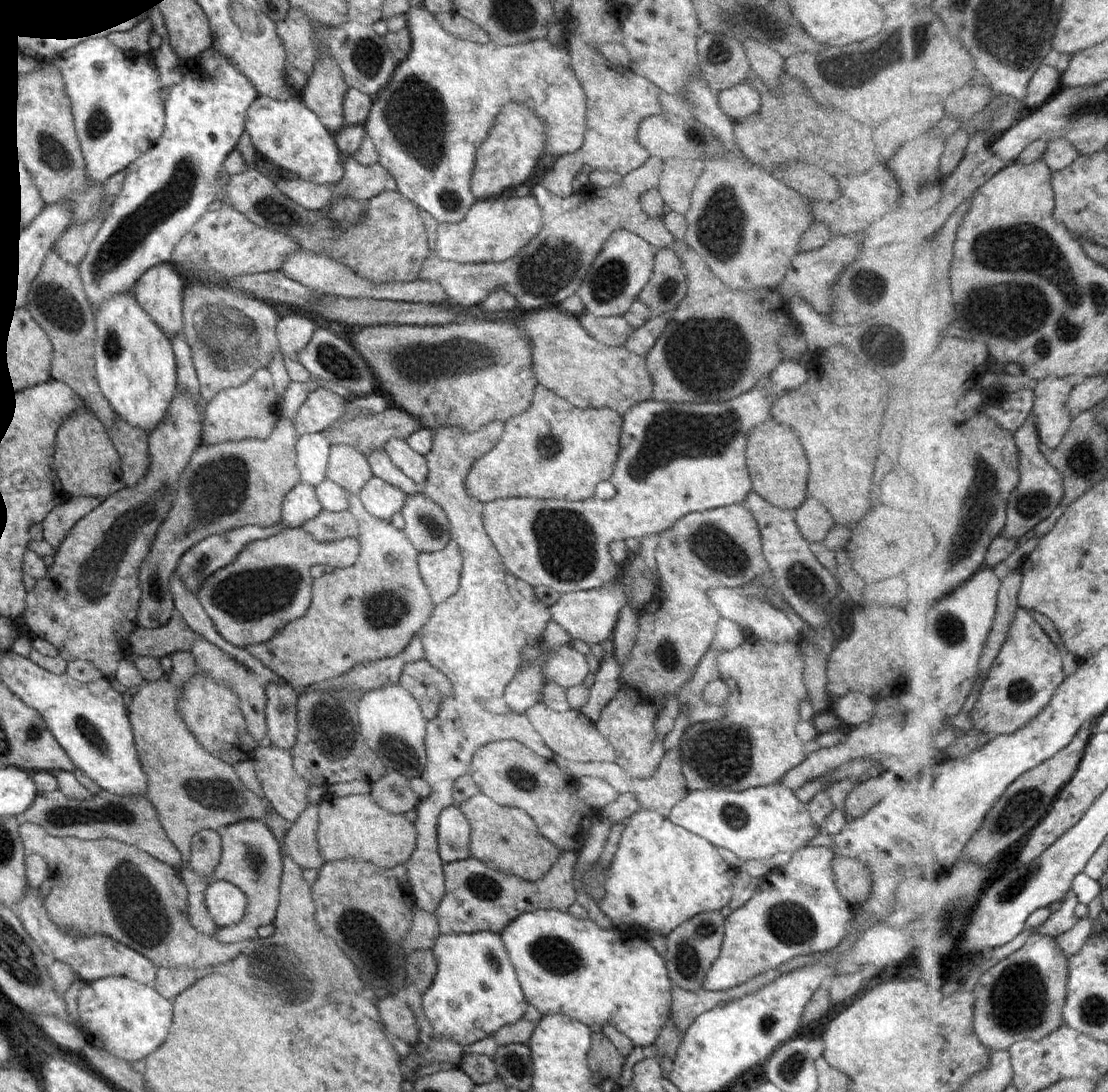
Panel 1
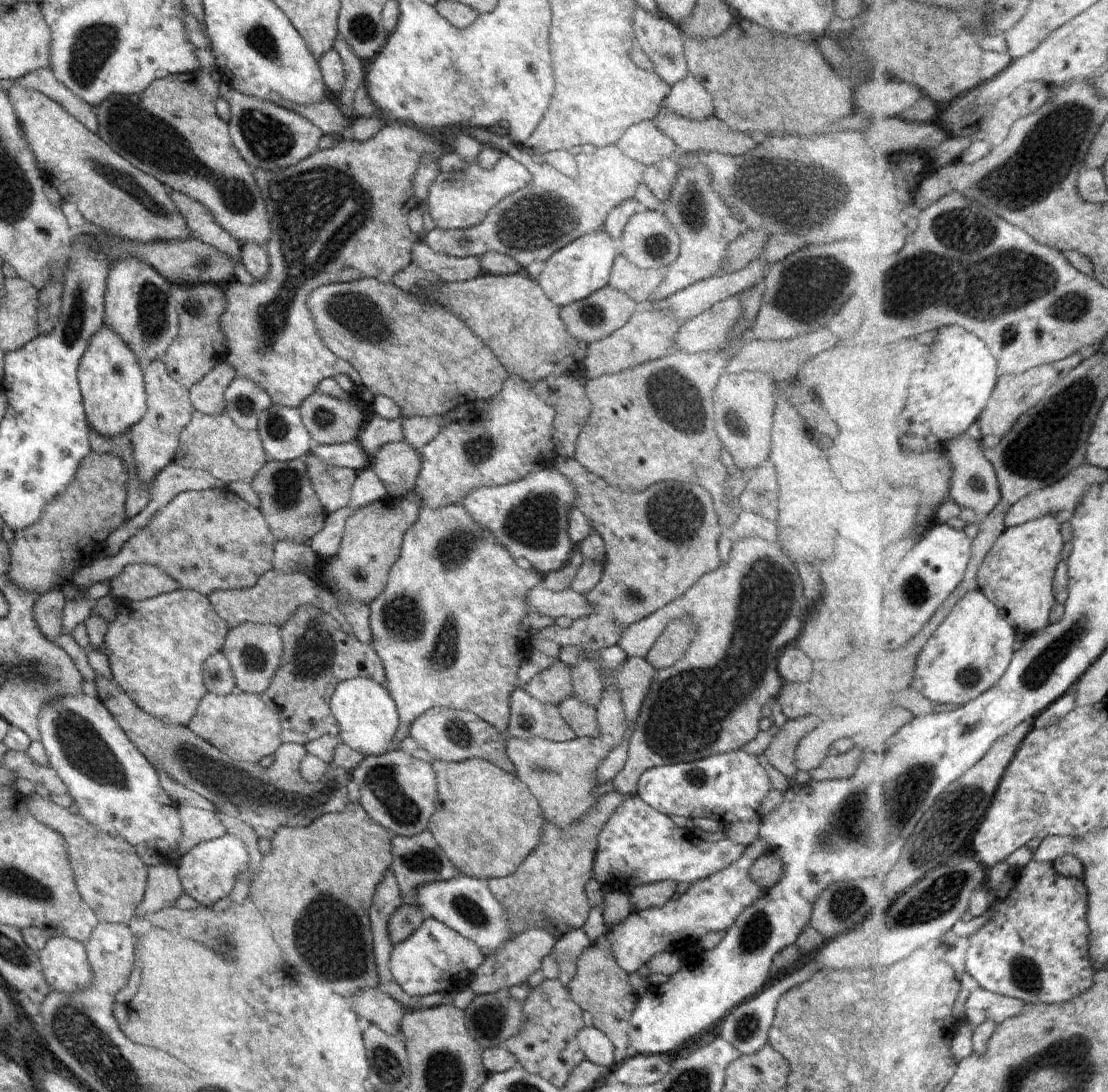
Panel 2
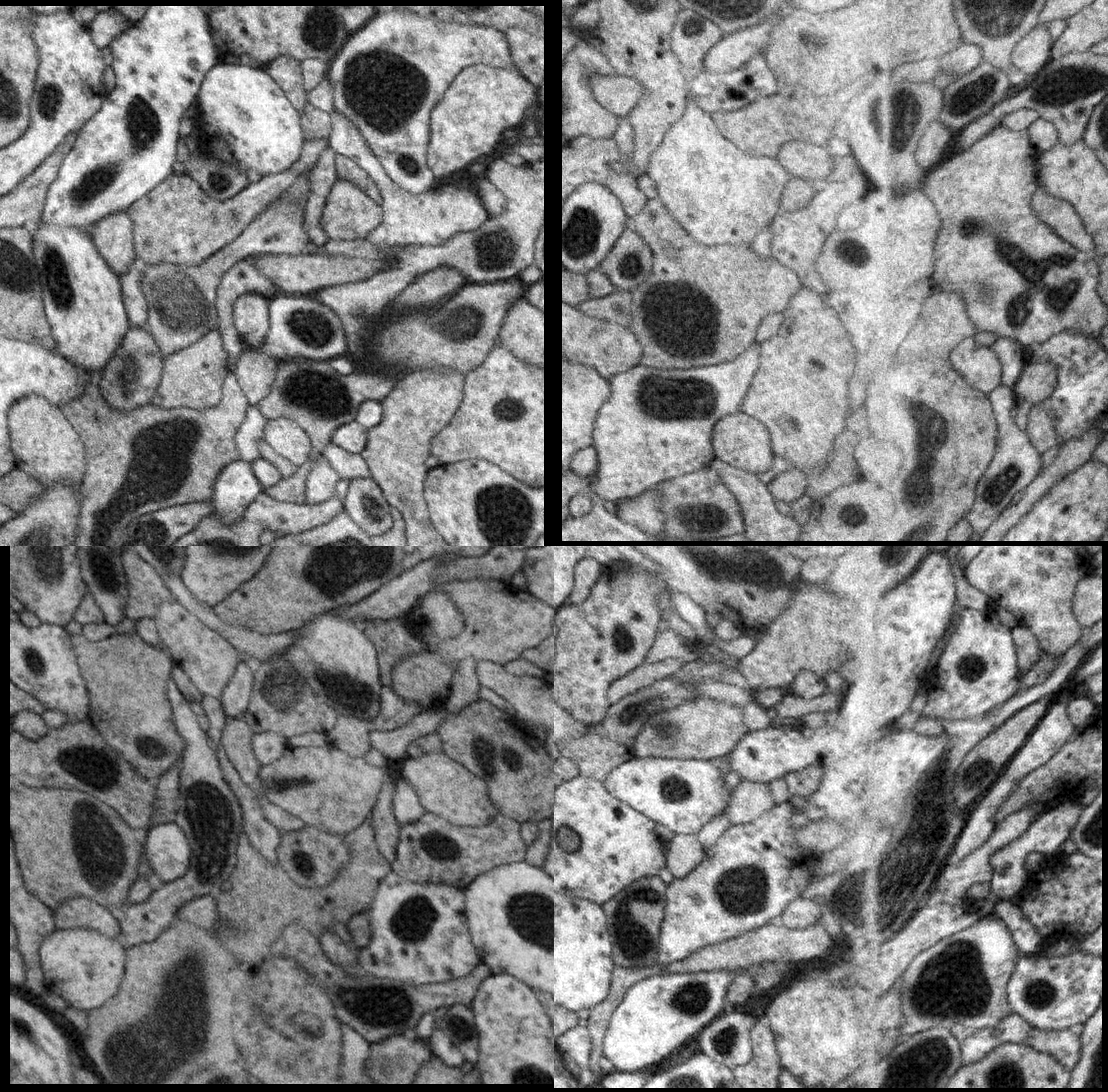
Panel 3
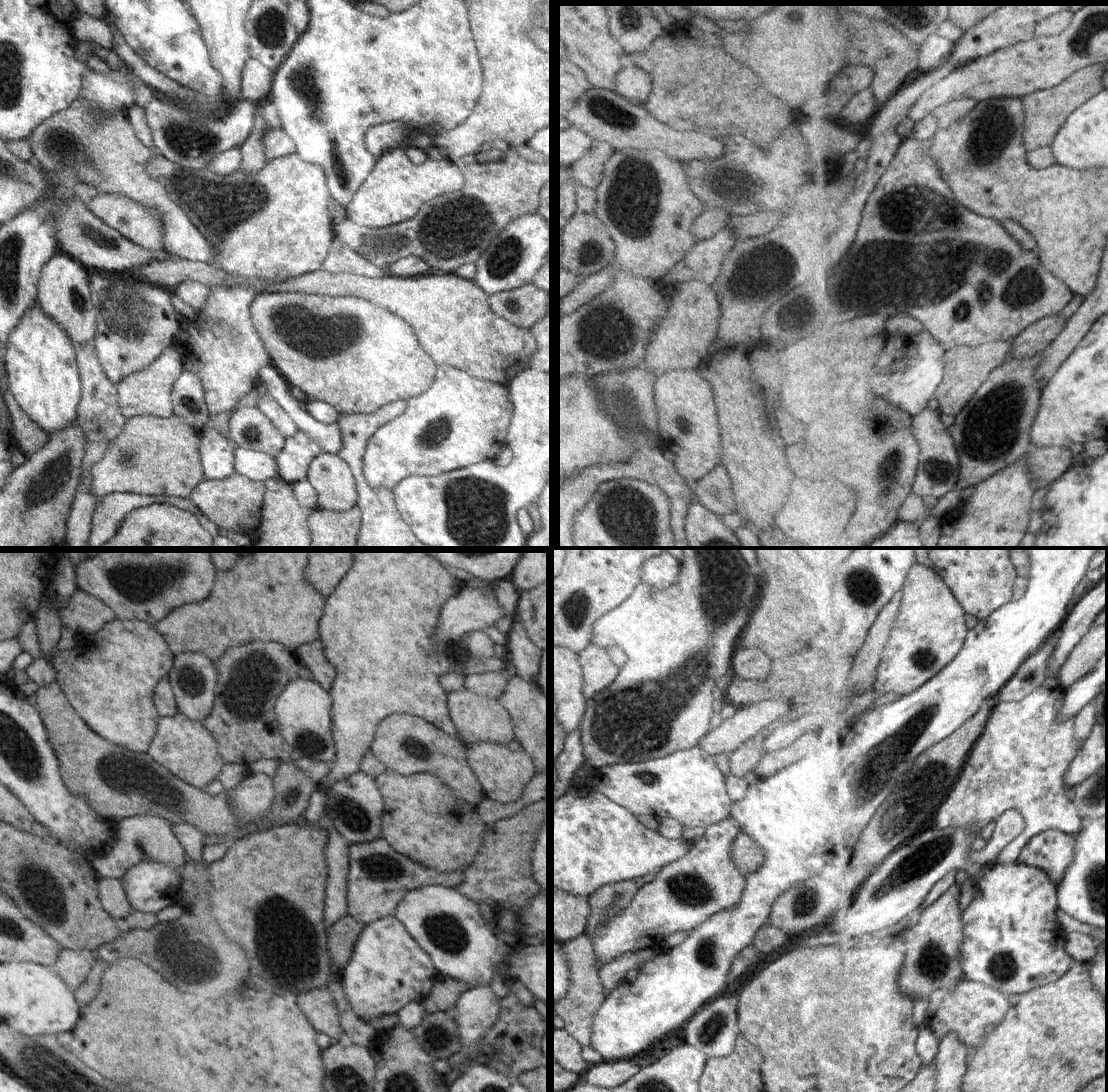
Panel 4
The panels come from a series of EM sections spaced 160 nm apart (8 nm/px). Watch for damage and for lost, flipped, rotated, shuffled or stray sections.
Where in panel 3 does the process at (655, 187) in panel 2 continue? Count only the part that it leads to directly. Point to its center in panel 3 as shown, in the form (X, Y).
(637, 9)

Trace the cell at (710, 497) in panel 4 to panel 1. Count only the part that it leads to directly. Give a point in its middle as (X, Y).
(814, 523)

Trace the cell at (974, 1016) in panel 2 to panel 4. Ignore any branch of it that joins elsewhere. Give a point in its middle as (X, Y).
(972, 1008)

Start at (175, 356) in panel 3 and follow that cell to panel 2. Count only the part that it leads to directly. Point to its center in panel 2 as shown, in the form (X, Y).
(208, 396)

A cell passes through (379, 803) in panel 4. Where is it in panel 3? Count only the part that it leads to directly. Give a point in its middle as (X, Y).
(407, 808)

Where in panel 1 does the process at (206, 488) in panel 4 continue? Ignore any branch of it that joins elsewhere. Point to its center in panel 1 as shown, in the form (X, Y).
(327, 527)

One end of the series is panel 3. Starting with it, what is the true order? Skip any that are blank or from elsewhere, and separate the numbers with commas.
3, 1, 4, 2

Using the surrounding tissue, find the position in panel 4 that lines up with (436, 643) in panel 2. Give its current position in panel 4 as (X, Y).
(383, 653)

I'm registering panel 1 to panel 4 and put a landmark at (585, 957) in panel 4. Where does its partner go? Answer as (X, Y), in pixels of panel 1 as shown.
(672, 986)

